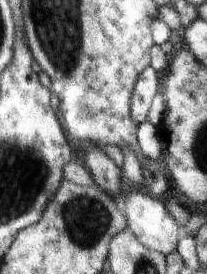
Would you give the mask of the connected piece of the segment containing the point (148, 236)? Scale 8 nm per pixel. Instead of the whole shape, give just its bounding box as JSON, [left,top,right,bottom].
[119,188,183,256]

